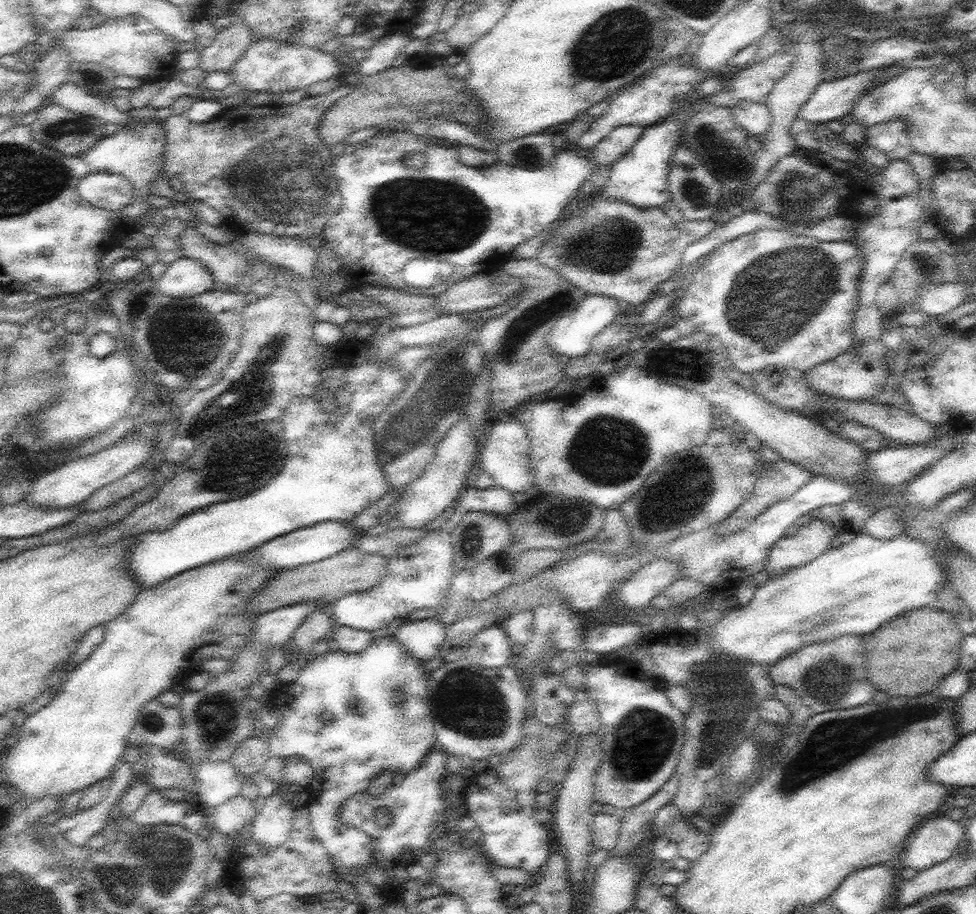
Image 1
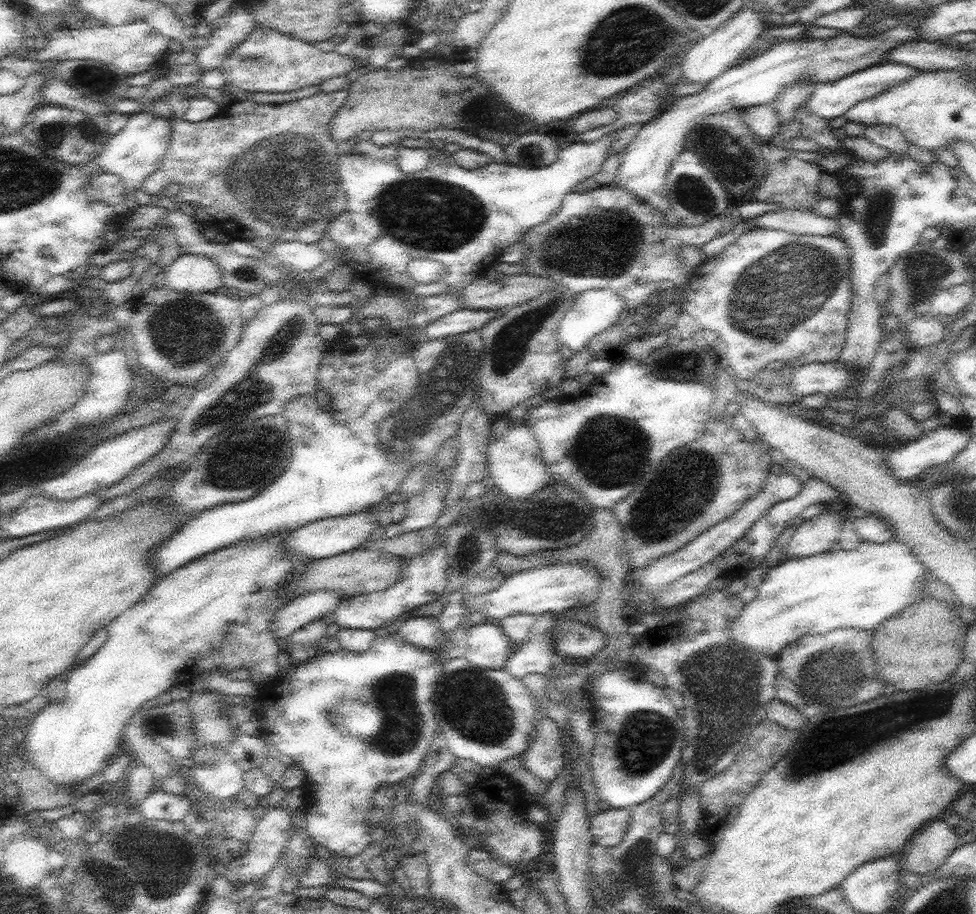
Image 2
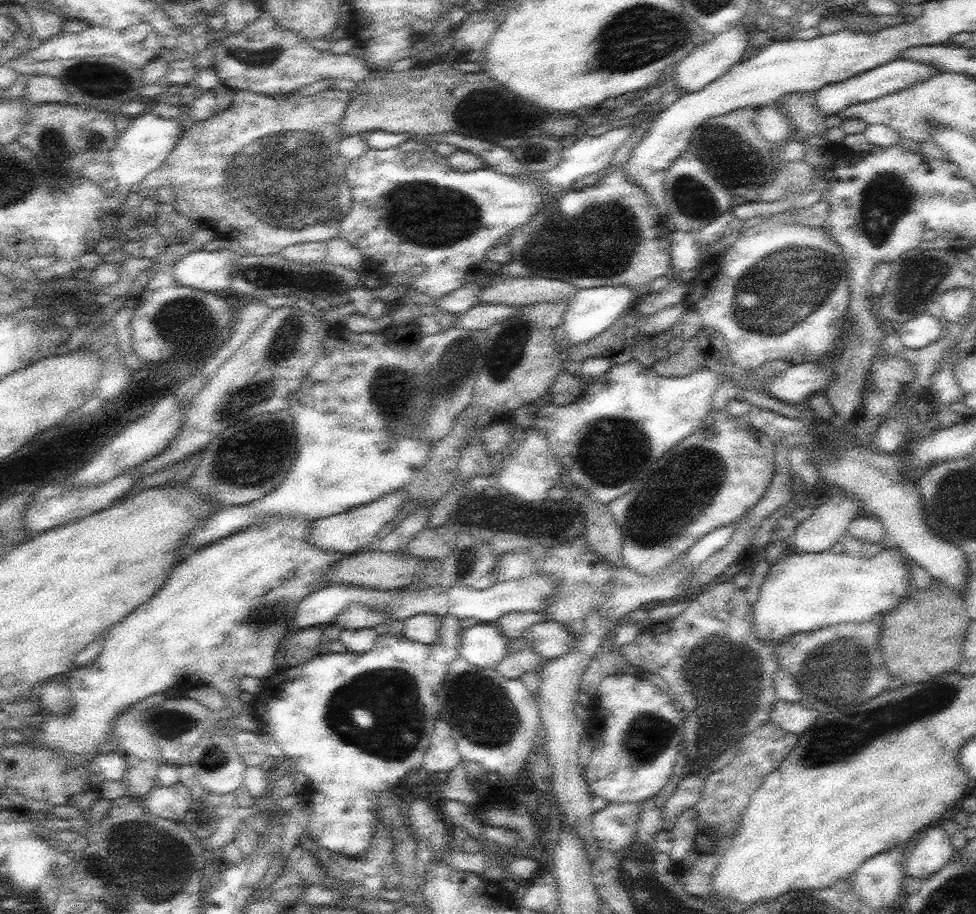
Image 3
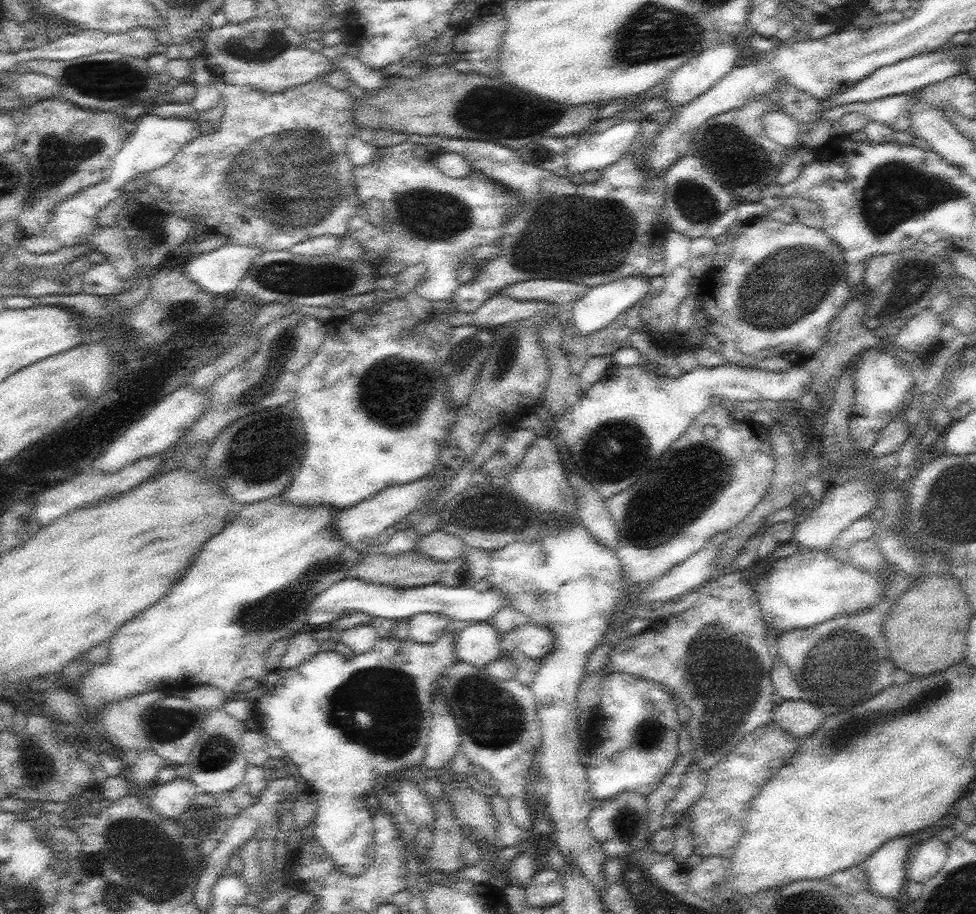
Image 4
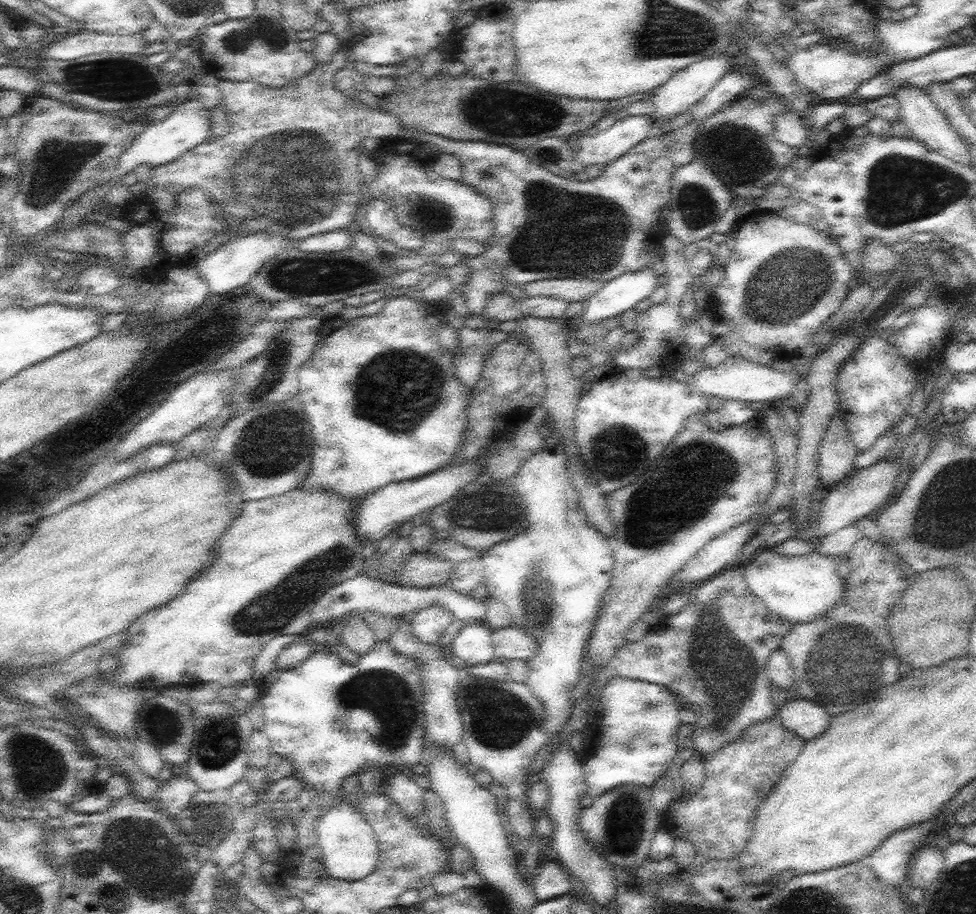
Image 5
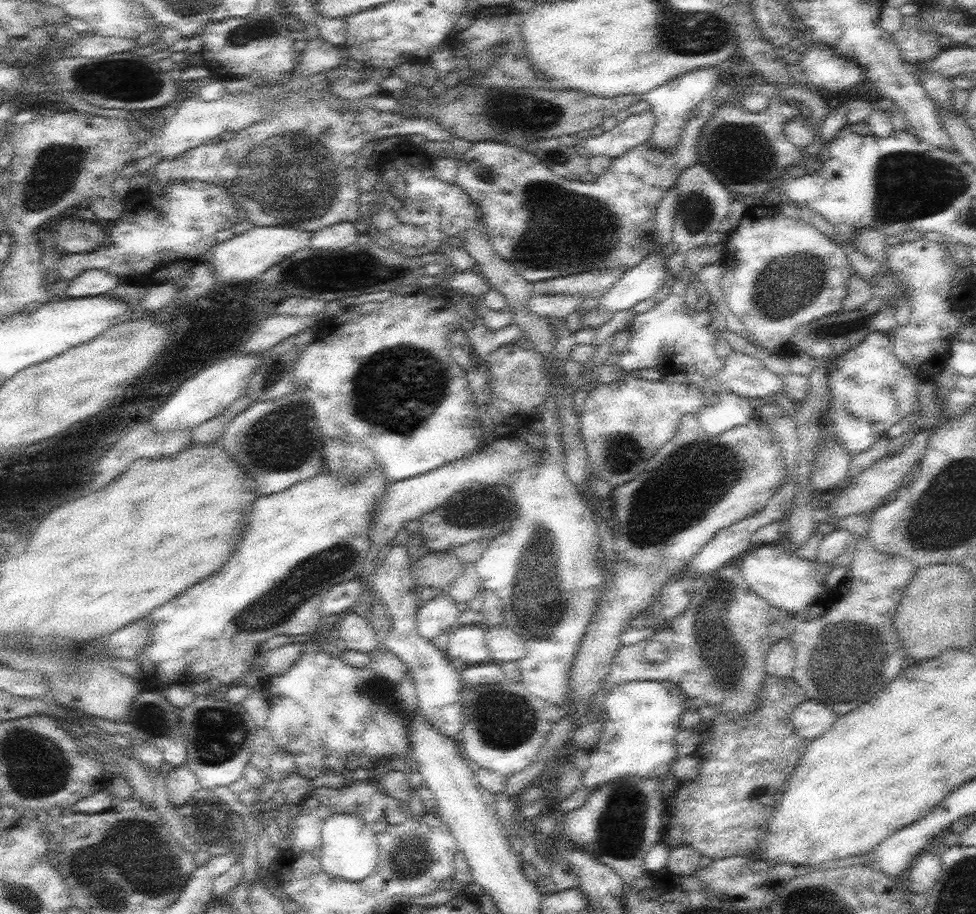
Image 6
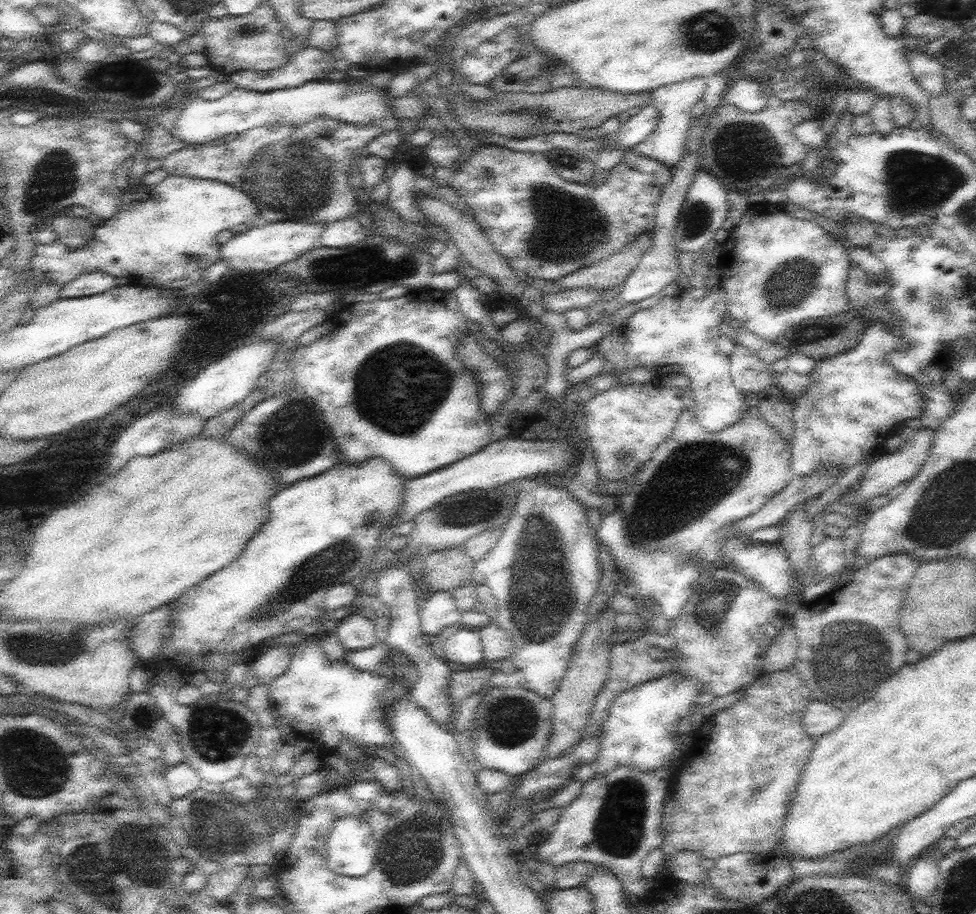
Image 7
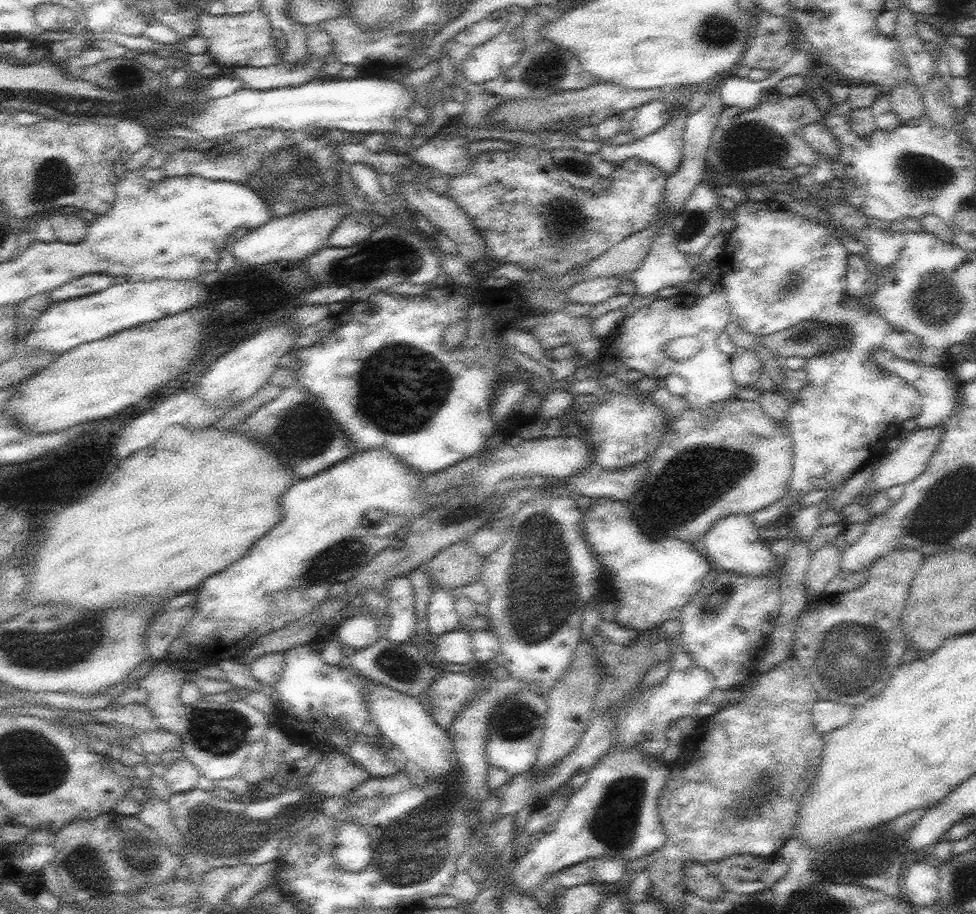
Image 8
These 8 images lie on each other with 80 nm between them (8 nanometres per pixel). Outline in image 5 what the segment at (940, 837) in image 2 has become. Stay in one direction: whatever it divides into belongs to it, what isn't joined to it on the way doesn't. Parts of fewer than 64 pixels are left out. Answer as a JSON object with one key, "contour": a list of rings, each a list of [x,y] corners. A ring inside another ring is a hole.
{"contour":[[[936,845],[921,849],[914,855],[909,870],[910,882],[914,888],[925,890],[932,884],[945,866],[945,852]]]}

